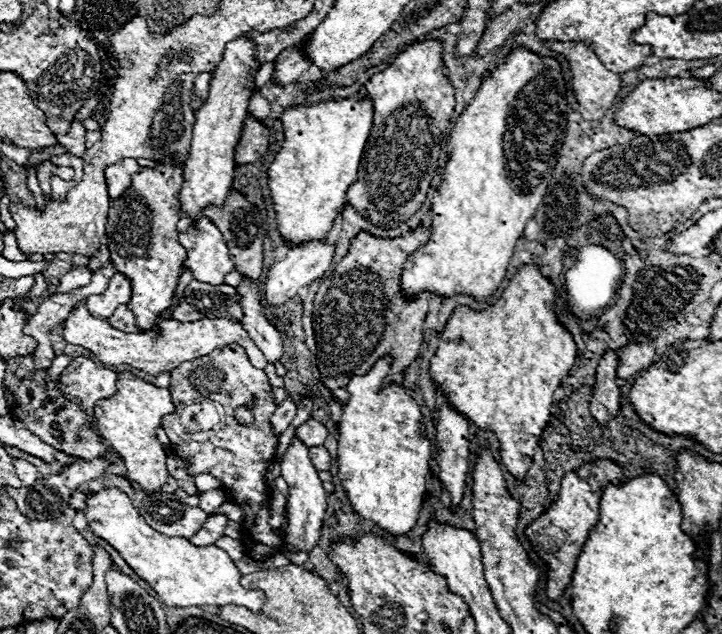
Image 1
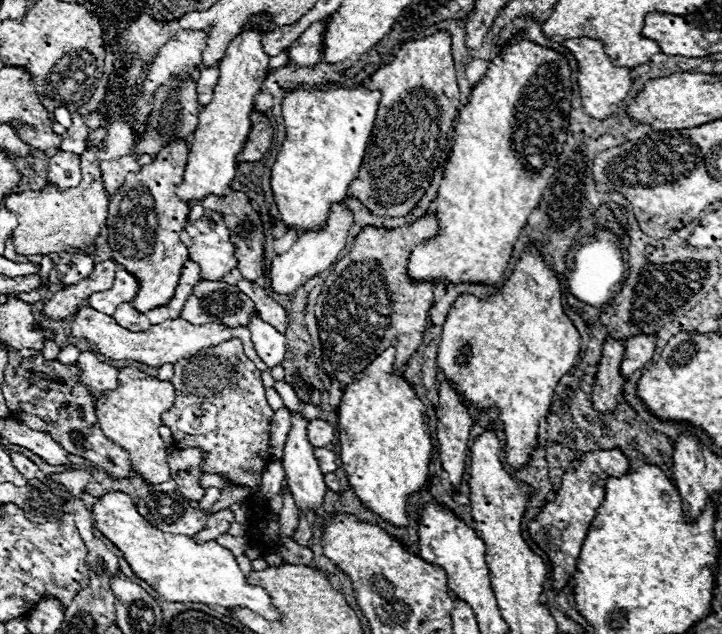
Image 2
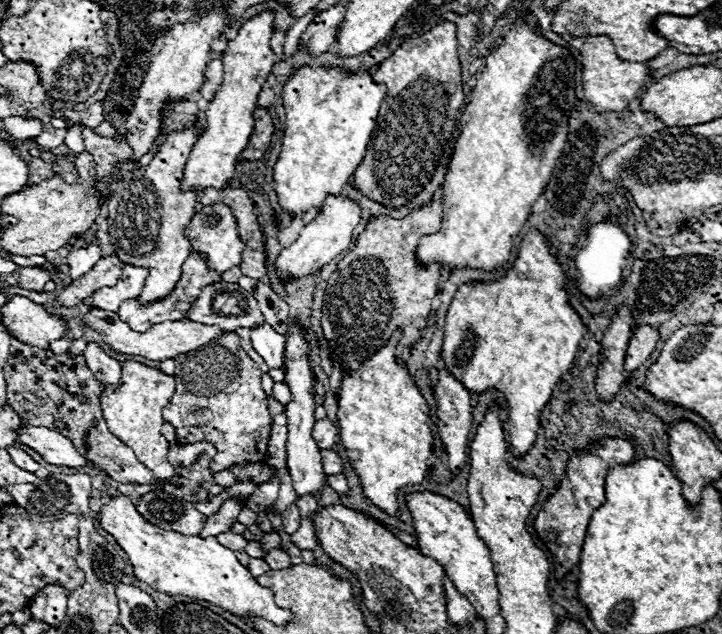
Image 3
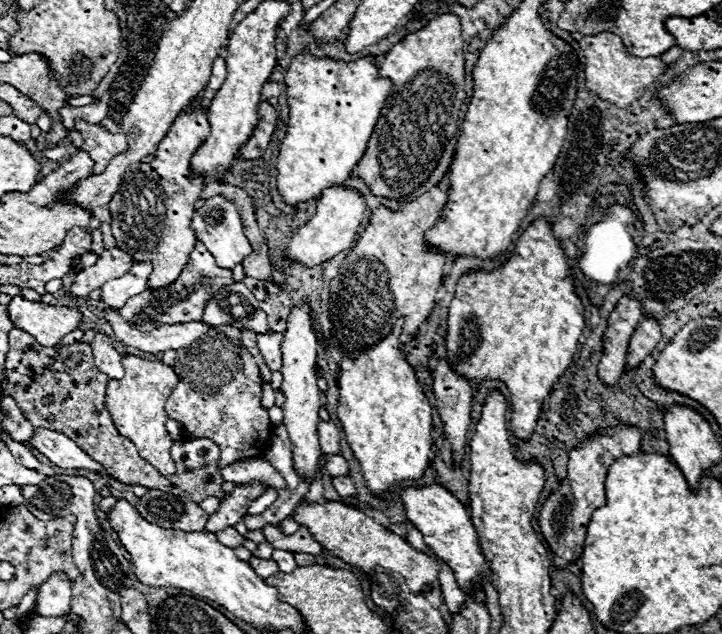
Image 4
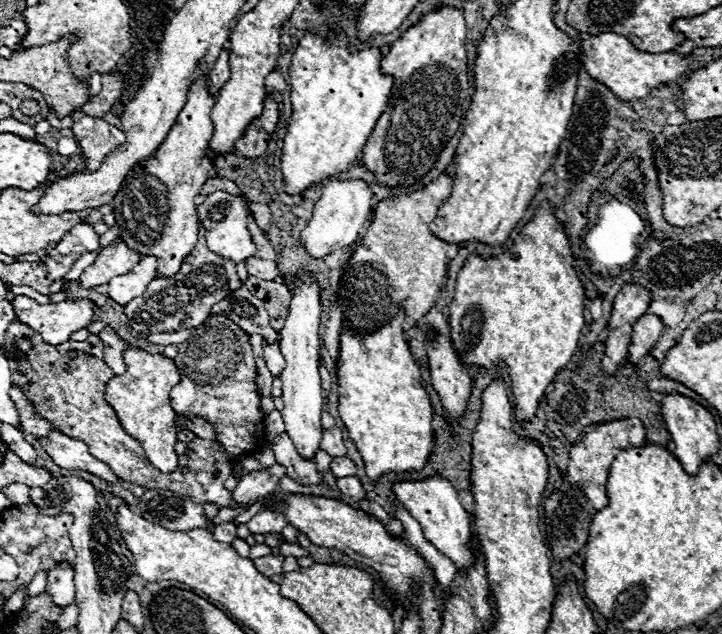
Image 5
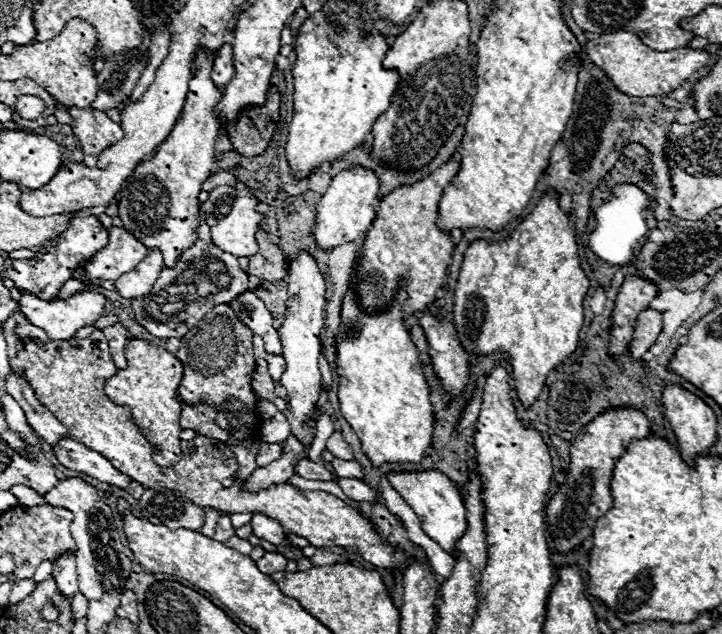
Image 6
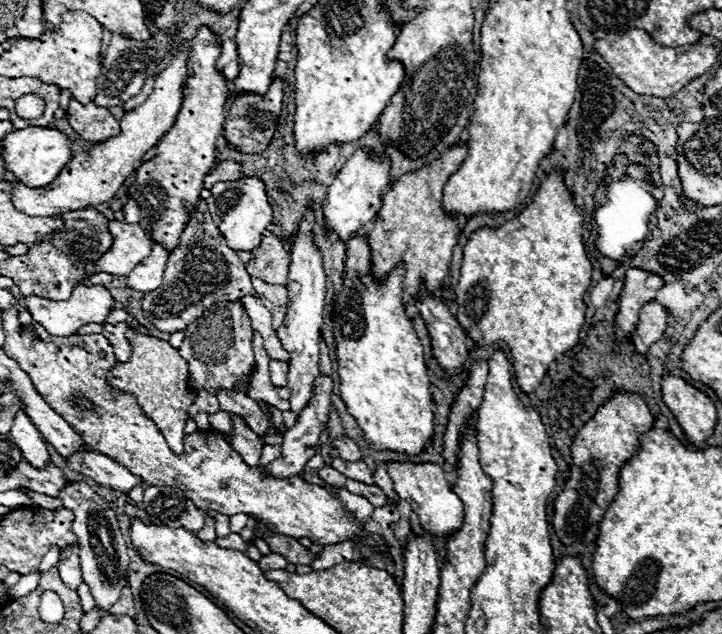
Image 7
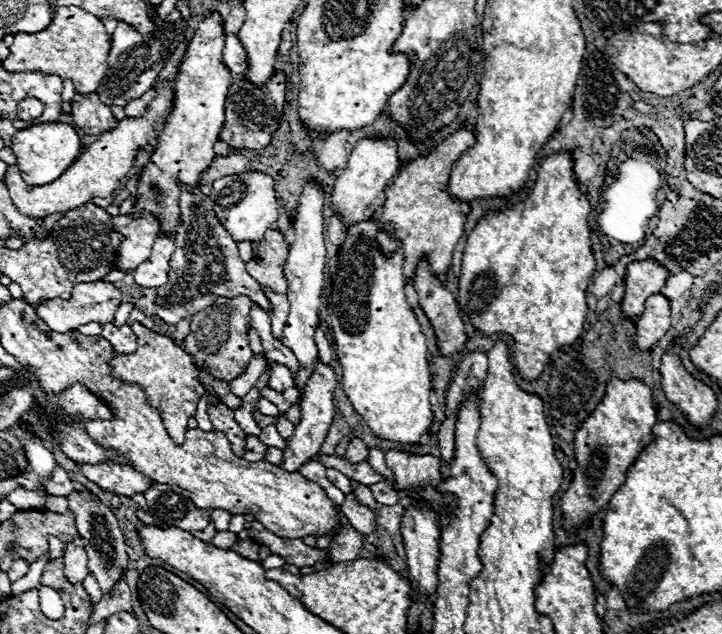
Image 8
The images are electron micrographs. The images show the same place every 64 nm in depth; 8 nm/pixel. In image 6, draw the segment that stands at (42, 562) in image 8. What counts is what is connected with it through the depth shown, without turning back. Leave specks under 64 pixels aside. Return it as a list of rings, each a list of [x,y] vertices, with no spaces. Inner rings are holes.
[[[20,580],[12,586],[12,592],[10,592],[10,600],[8,600],[8,606],[14,606],[18,602],[22,602],[22,598],[30,596],[32,590],[34,590],[34,580]]]

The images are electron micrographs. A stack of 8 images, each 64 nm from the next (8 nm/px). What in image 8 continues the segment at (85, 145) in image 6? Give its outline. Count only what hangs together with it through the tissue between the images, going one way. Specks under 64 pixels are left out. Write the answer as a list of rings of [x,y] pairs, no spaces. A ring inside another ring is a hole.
[[[76,94],[72,98],[72,112],[70,114],[72,114],[72,124],[80,132],[92,134],[92,136],[110,132],[118,124],[118,120],[110,112],[110,106],[102,104],[96,94],[90,94],[90,96]]]

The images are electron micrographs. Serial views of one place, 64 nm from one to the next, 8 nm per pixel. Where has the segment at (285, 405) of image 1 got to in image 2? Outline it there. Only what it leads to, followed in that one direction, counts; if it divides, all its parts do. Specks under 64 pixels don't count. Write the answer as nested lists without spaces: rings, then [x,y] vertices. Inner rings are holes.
[[[280,408],[272,416],[272,460],[282,460],[284,456],[284,442],[286,434],[290,432],[292,426],[292,412],[288,408]]]

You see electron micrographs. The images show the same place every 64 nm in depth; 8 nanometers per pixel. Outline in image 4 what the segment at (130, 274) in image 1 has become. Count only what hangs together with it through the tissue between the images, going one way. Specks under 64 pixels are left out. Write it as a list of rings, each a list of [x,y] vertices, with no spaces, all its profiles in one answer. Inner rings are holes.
[[[192,100],[188,110],[176,118],[176,122],[170,126],[168,134],[162,138],[162,142],[154,154],[154,160],[150,164],[138,162],[134,166],[130,166],[126,170],[122,182],[120,182],[120,190],[116,190],[116,194],[112,196],[112,202],[108,202],[110,216],[112,216],[110,226],[112,226],[112,234],[116,238],[116,246],[120,250],[124,250],[126,254],[132,254],[134,262],[152,262],[154,270],[148,278],[148,288],[152,288],[152,290],[166,288],[172,282],[176,282],[184,264],[188,262],[190,252],[196,246],[196,238],[194,238],[190,224],[192,224],[192,218],[196,214],[194,202],[200,198],[204,180],[202,178],[190,178],[188,174],[190,174],[190,156],[204,142],[204,138],[208,138],[206,110],[200,108],[200,104],[196,100]]]

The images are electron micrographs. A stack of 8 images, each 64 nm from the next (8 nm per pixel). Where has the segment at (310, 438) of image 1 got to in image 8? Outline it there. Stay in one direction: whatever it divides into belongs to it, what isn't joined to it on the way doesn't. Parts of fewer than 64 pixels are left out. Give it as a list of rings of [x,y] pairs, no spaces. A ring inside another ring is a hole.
[[[354,438],[348,442],[348,448],[344,452],[344,458],[350,462],[364,462],[368,458],[368,448],[364,446],[364,442],[360,438]]]

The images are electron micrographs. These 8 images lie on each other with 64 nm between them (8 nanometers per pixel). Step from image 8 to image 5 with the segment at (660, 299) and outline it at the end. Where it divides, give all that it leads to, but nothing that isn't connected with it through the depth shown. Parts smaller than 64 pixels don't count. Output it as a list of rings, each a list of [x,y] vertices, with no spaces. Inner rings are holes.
[[[644,314],[634,324],[634,332],[630,338],[630,348],[628,348],[628,362],[636,364],[640,358],[650,354],[650,350],[654,348],[658,338],[662,336],[662,330],[664,330],[664,326],[658,316]]]

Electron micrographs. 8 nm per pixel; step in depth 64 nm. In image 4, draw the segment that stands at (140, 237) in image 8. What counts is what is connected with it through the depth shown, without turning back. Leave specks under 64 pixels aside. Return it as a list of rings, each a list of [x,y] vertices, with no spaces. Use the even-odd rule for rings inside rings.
[[[118,248],[104,250],[102,258],[98,258],[94,266],[86,268],[84,272],[80,272],[76,276],[76,280],[68,288],[68,292],[74,298],[84,298],[92,290],[102,288],[112,278],[120,278],[122,274],[126,274],[132,268],[132,264],[134,264],[132,258],[128,254],[124,254],[122,250],[118,250]]]

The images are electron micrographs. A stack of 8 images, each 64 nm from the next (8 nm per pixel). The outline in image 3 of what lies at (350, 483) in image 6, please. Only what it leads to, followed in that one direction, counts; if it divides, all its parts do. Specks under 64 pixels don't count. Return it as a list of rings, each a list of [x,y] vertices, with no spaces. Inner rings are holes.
[[[336,474],[336,476],[326,476],[326,484],[330,488],[334,488],[338,494],[346,494],[348,492],[348,484],[346,484],[346,478],[342,474]]]

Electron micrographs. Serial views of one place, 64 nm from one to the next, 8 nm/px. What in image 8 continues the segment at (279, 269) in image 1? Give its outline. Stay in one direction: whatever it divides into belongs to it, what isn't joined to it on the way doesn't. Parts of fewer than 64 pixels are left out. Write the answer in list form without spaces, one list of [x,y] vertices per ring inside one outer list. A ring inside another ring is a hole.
[[[392,138],[360,140],[356,144],[356,148],[352,150],[344,170],[340,172],[340,176],[336,178],[334,188],[332,188],[330,202],[332,202],[334,212],[338,214],[340,222],[344,226],[352,226],[352,224],[372,218],[376,214],[376,210],[384,204],[384,200],[386,200],[384,190],[388,188],[388,184],[394,180],[396,174],[398,174],[398,154],[396,154],[396,142]]]

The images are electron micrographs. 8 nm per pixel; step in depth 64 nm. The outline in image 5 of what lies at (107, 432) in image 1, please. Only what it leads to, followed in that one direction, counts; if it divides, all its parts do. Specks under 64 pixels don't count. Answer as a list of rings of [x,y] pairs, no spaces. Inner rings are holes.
[[[128,348],[124,352],[124,362],[126,372],[122,376],[112,376],[106,384],[106,402],[116,410],[126,434],[132,434],[132,438],[138,438],[140,446],[144,446],[152,466],[170,474],[178,466],[178,456],[174,454],[178,442],[174,430],[176,414],[170,408],[170,390],[180,382],[180,372],[174,360],[164,358],[162,354],[148,354],[140,348]]]

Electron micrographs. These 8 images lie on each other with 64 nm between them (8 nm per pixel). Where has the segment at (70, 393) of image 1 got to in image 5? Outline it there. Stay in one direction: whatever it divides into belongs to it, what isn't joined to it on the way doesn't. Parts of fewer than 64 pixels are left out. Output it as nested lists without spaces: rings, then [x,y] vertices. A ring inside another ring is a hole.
[[[102,330],[98,336],[104,344],[104,362],[112,368],[112,372],[116,376],[124,374],[126,372],[126,364],[124,364],[124,348],[126,346],[124,346],[124,340],[114,330],[112,332]]]

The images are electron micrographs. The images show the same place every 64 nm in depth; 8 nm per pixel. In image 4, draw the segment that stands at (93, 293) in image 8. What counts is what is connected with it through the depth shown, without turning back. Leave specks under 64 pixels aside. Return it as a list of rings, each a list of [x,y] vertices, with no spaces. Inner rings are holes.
[[[14,296],[10,300],[8,314],[16,328],[34,336],[42,346],[56,346],[80,324],[80,312],[76,308],[38,304],[24,296]]]

